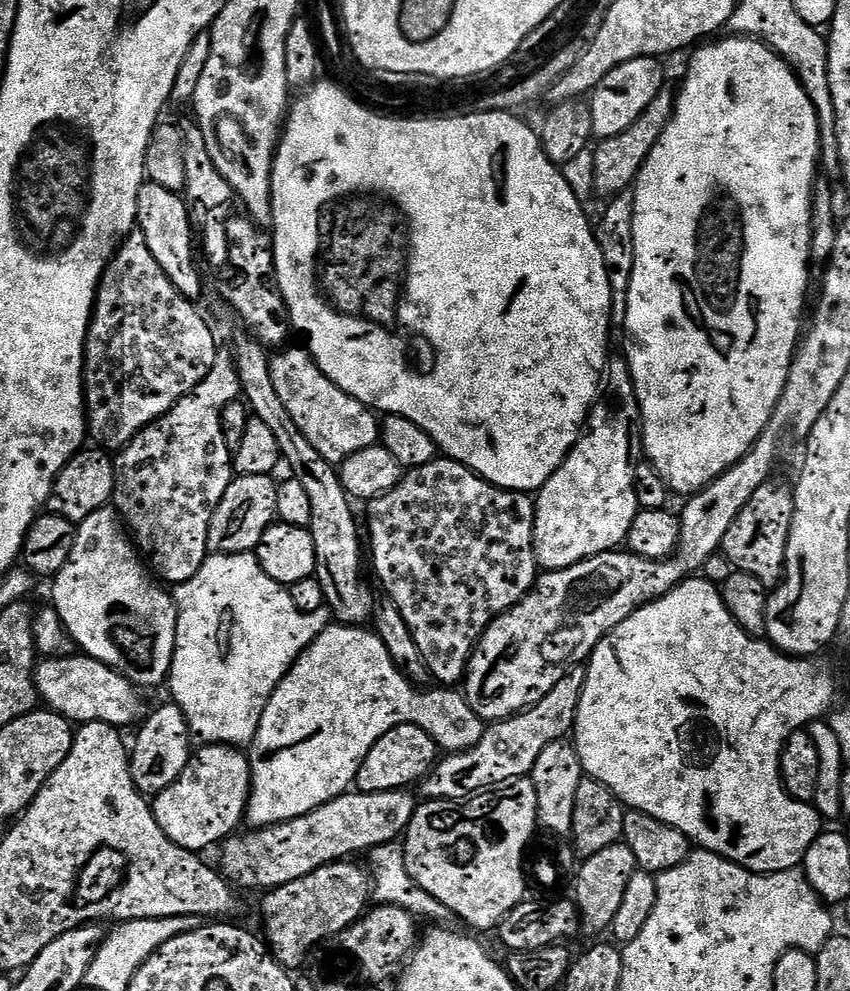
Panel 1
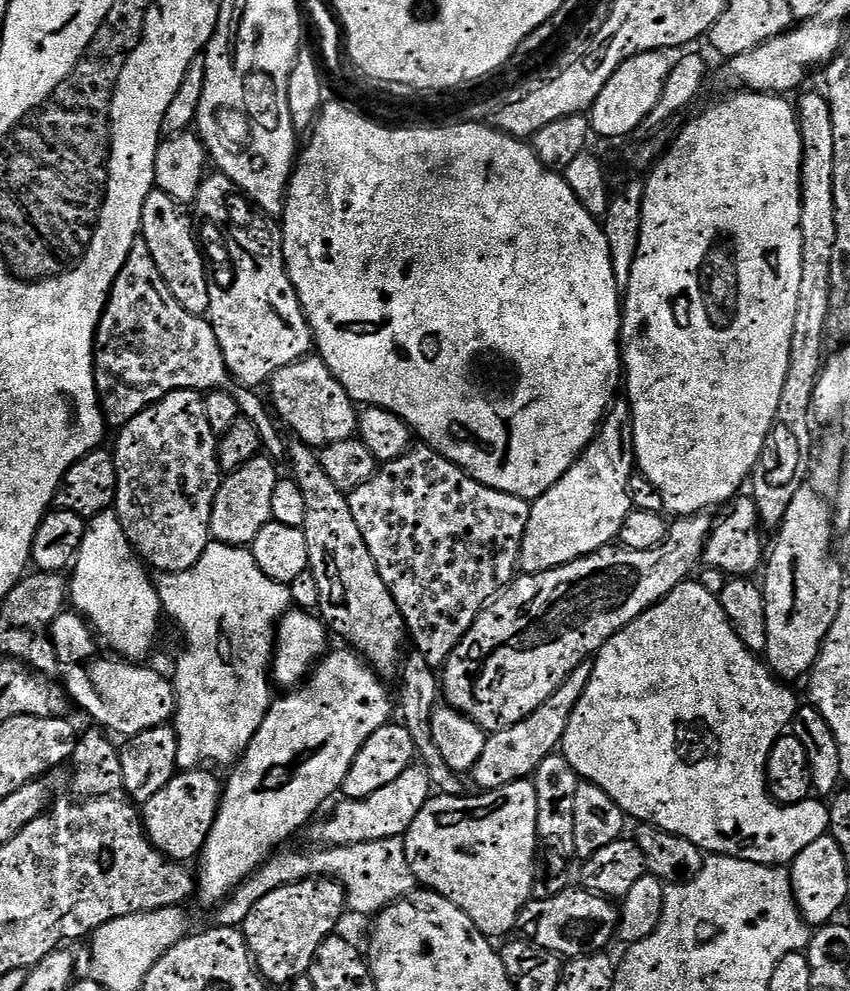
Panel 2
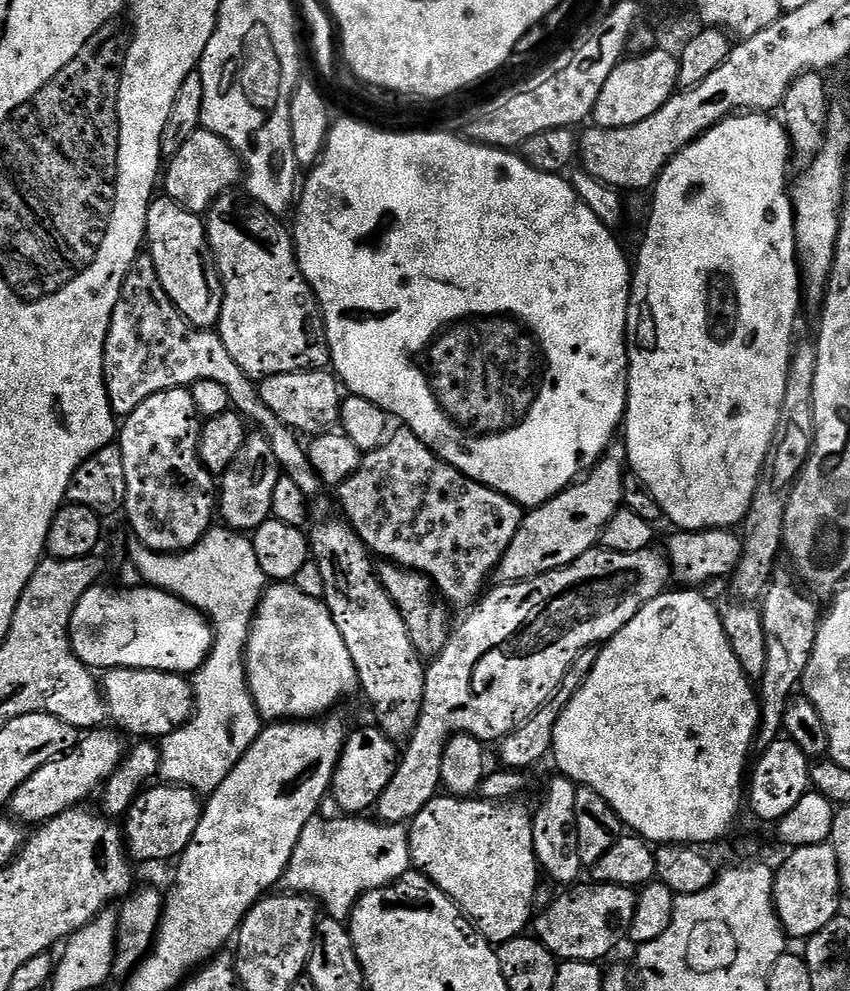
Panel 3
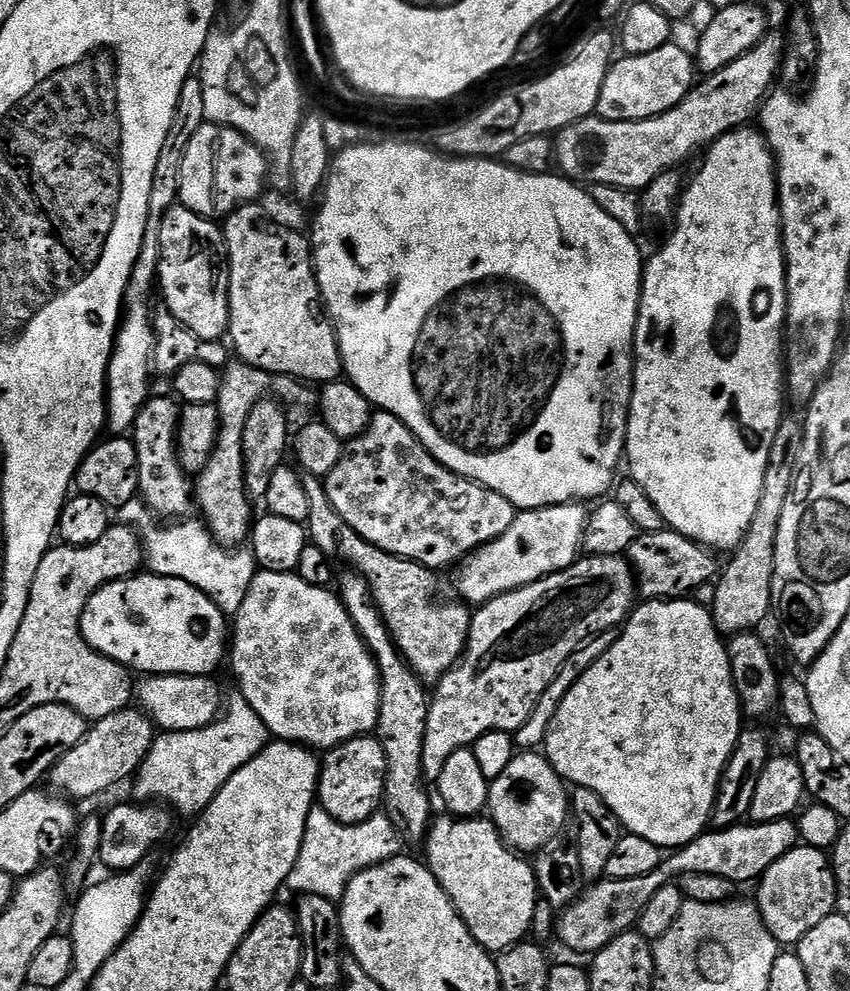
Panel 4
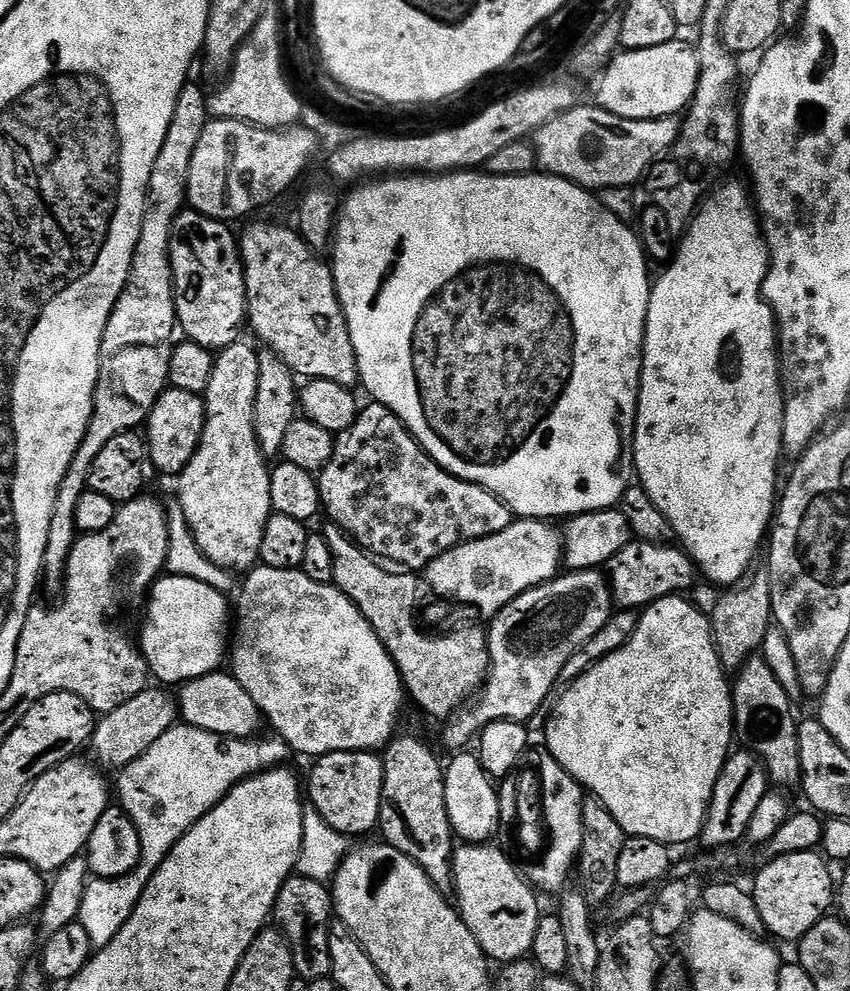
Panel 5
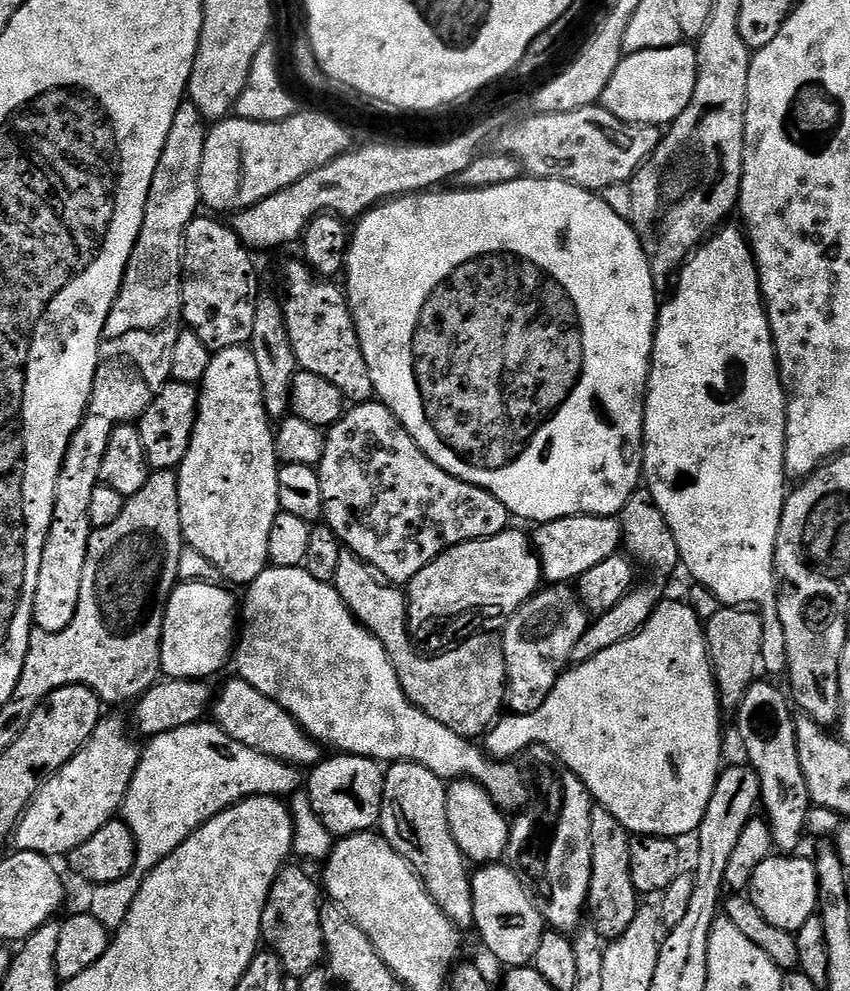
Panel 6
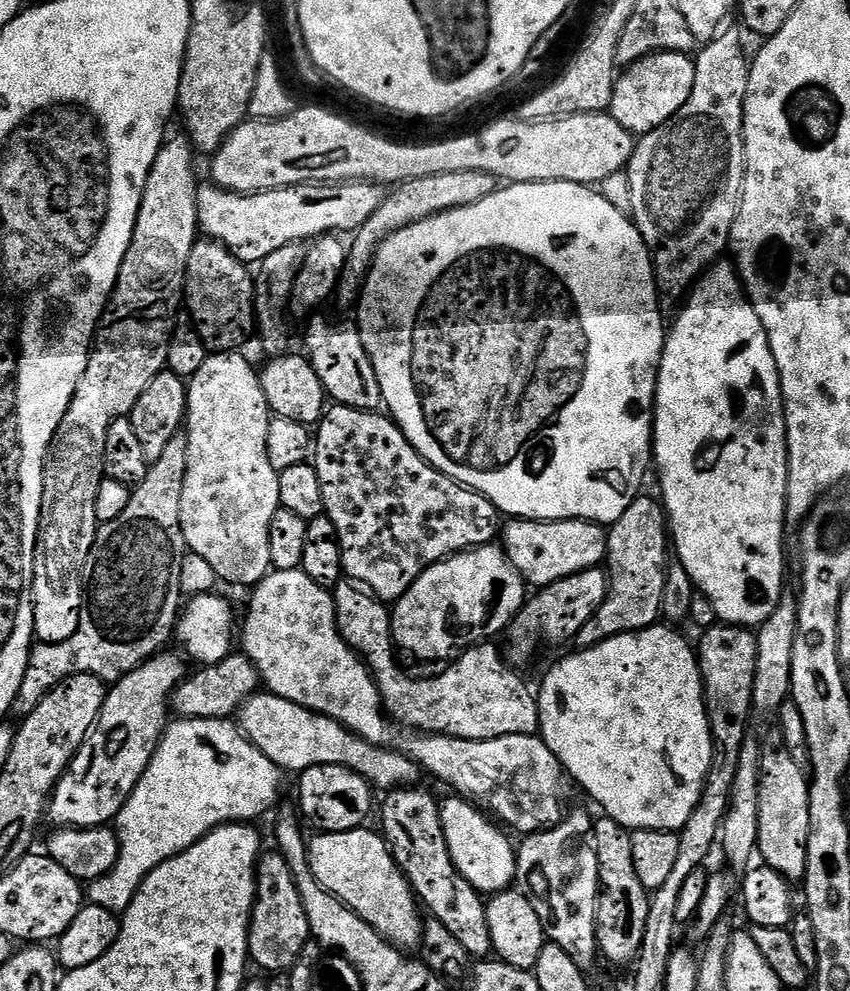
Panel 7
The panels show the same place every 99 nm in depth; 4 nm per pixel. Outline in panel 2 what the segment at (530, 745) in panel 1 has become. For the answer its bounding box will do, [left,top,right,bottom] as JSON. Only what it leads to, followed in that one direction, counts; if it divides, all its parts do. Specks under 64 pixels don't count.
[470,659,592,792]

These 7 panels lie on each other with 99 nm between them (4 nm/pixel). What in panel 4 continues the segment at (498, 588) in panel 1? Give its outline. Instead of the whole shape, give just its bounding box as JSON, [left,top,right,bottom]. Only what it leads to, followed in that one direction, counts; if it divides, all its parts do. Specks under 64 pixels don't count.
[323,410,518,570]

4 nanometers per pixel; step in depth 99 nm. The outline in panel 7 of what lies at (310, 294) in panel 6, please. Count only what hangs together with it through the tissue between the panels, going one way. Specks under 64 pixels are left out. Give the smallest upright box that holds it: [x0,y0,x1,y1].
[304,320,381,412]

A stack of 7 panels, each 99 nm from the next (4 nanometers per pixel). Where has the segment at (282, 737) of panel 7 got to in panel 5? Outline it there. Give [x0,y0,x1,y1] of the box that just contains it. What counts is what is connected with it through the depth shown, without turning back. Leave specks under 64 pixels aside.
[178,670,262,740]

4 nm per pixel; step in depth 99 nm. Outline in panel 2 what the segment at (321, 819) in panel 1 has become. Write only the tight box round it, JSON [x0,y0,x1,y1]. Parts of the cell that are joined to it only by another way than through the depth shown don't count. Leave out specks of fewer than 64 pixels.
[312,762,434,846]

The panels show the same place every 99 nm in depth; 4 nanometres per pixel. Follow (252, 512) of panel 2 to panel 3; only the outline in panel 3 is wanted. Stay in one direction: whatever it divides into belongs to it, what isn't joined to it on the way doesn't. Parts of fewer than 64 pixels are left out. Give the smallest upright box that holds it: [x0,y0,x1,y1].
[218,430,282,534]

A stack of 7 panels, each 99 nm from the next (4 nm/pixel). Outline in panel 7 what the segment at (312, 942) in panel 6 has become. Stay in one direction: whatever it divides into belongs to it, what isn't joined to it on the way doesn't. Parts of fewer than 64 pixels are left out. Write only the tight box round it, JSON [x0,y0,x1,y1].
[248,851,312,974]

